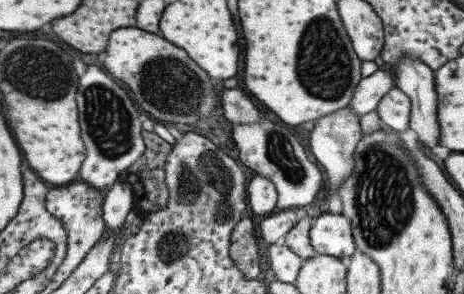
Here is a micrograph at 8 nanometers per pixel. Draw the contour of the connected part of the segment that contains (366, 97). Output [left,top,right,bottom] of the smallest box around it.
[347,70,397,114]

